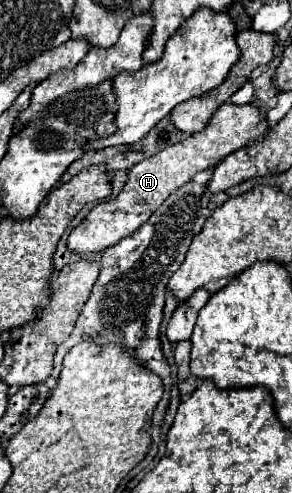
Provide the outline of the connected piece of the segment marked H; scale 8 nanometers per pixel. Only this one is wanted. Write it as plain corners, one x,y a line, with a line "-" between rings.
225,102
211,116
211,120
201,132
191,134
189,138
173,146
167,146
163,152
157,152
155,156
145,158
143,162
131,166
127,170
127,182
119,192
119,196
115,200
97,204
87,214
87,218
71,230
67,238
67,248
75,254
93,254
93,252
103,252
109,246
117,244
119,240
131,236
169,198
169,194
173,194
179,186
187,184
193,178
193,174
207,170
219,164
219,160
223,160
227,154
253,144
257,138
265,134
265,130
267,130
267,120
261,118
257,106
253,104
235,106

